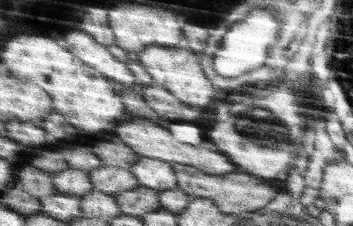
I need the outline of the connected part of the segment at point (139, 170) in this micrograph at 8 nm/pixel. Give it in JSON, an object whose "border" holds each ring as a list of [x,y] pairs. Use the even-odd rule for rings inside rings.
{"border":[[[142,157],[140,164],[134,164],[134,174],[138,175],[142,186],[159,191],[172,190],[178,187],[178,174],[170,162],[156,158]]]}

